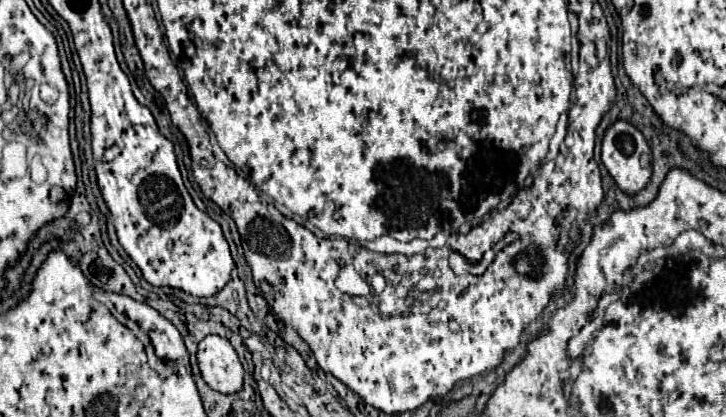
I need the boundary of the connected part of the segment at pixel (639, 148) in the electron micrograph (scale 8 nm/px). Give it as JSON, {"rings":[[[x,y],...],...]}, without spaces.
{"rings":[[[618,119],[604,131],[604,137],[602,137],[602,163],[624,193],[632,195],[632,193],[640,191],[642,187],[646,187],[646,183],[650,179],[650,173],[652,173],[652,163],[650,161],[652,161],[652,155],[650,155],[648,143],[646,143],[642,131],[636,129],[630,121]]]}

